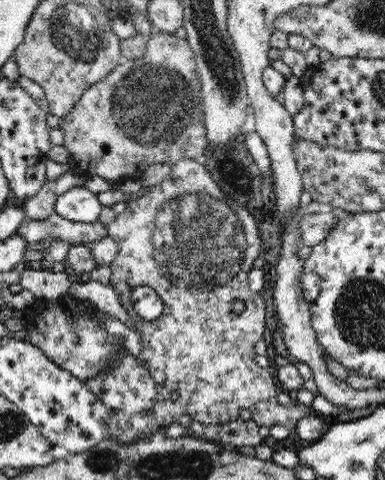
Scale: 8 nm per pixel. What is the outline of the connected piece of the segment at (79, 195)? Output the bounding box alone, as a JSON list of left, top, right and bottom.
[54,186,102,222]

